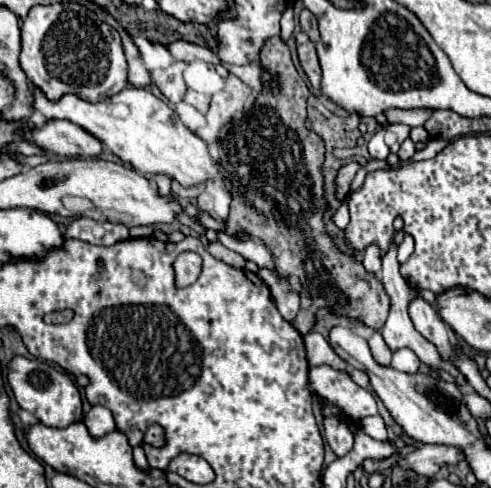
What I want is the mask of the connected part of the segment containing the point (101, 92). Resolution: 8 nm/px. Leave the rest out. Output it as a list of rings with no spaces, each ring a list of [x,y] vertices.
[[[81,3],[37,5],[21,21],[21,69],[49,101],[63,95],[79,95],[99,103],[127,87],[127,61],[119,33]]]

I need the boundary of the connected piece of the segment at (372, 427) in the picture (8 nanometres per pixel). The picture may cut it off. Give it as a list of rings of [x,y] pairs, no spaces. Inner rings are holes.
[[[363,417],[357,421],[361,421],[361,431],[367,433],[369,437],[377,441],[387,441],[387,427],[381,417]]]

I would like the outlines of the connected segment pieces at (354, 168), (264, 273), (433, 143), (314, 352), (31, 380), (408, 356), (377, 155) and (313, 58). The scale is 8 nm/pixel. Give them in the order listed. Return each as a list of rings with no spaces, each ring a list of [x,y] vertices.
[[[351,161],[351,163],[345,163],[345,165],[341,165],[341,167],[337,169],[337,175],[335,175],[335,197],[337,197],[339,201],[343,201],[345,195],[349,193],[349,185],[351,185],[355,173],[359,171],[359,167],[361,167],[359,163]]]
[[[259,269],[257,273],[271,289],[271,297],[275,299],[277,307],[279,307],[279,313],[287,319],[287,321],[293,321],[299,313],[299,295],[293,291],[291,283],[289,281],[281,281],[275,277],[273,271],[269,269]]]
[[[431,139],[423,150],[417,151],[410,162],[417,162],[435,157],[437,153],[443,150],[448,142],[442,139]]]
[[[309,333],[309,335],[305,335],[305,349],[307,349],[307,361],[309,361],[309,365],[313,367],[313,365],[323,365],[323,363],[327,363],[327,365],[331,365],[331,367],[335,367],[335,369],[349,369],[347,367],[347,363],[343,363],[333,351],[331,351],[331,347],[327,345],[327,341],[325,341],[325,337],[323,335],[319,335],[319,333]]]
[[[15,355],[7,367],[7,381],[9,381],[11,391],[15,393],[17,403],[23,409],[31,411],[41,423],[49,427],[65,427],[81,419],[81,395],[77,387],[73,385],[69,375],[57,371],[49,363],[39,361],[39,359],[29,361],[23,355]]]
[[[409,348],[399,349],[392,354],[391,366],[399,371],[414,374],[419,370],[419,357]]]
[[[385,125],[381,127],[367,143],[369,155],[373,159],[387,159],[391,153],[399,151],[399,145],[403,139],[407,139],[411,133],[409,125]]]
[[[301,31],[295,35],[297,39],[297,53],[299,53],[299,61],[303,71],[307,73],[311,85],[317,89],[321,83],[321,67],[317,61],[317,53],[315,53],[315,45],[309,41],[309,37]]]

